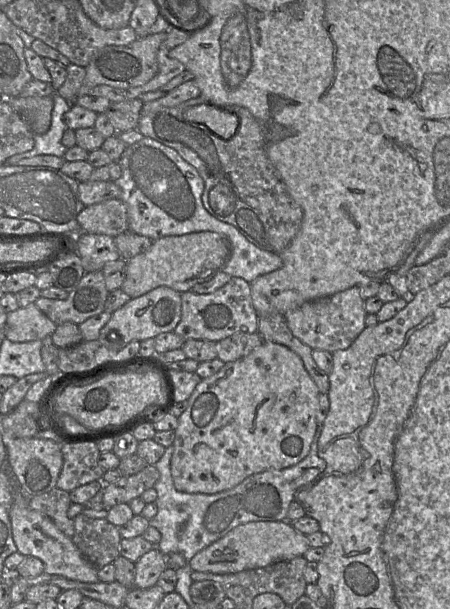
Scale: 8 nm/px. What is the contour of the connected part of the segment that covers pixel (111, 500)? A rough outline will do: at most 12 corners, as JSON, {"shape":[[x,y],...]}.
{"shape":[[155,465],[104,485],[108,510],[129,503],[153,488],[159,479]]}

